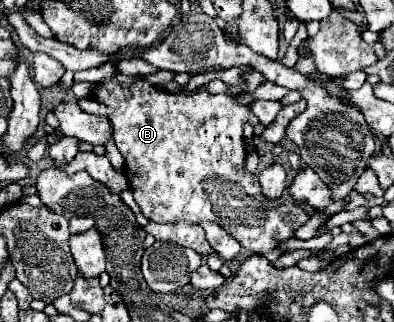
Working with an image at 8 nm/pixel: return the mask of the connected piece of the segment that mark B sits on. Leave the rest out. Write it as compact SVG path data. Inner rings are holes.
M249 69L243 73L243 85L229 85L225 93L209 93L205 87L195 91L193 95L175 95L165 93L145 81L141 75L127 77L123 73L115 73L111 79L97 83L93 97L107 105L109 121L113 125L113 141L119 153L125 159L125 173L133 191L141 213L149 221L157 223L201 223L215 221L221 225L231 237L235 237L241 247L253 253L267 253L277 249L277 245L293 235L295 229L307 223L309 213L293 203L271 201L261 193L261 185L255 175L245 171L245 143L243 143L243 125L251 123L259 125L259 119L251 113L249 105L239 103L237 97L253 93L267 79L263 73Z

